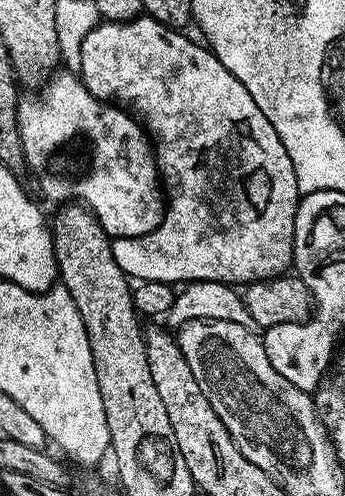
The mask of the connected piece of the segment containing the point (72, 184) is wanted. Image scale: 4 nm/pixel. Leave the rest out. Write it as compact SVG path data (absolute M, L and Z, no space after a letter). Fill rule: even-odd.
M59 71L38 92L27 91L20 96L17 123L26 172L35 176L45 200L86 205L112 239L140 237L159 226L165 208L159 167L148 134L128 110L98 101L74 72Z

